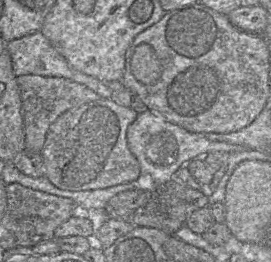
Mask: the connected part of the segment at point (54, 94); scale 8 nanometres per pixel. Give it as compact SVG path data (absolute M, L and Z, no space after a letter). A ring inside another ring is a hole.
M22 75L18 76L16 80L22 102L25 135L24 150L29 152L41 152L49 127L60 115L72 108L100 98L96 92L85 85L62 77Z

